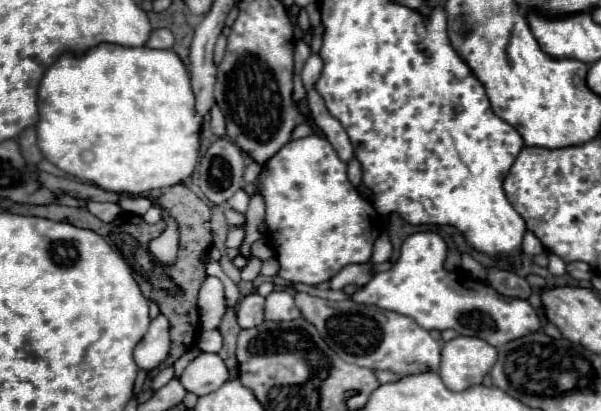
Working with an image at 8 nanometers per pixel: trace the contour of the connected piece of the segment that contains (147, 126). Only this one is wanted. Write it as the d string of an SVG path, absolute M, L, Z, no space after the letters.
M99 43L91 49L87 49L83 55L73 55L73 53L65 53L61 55L43 75L41 83L39 83L39 99L37 99L37 107L39 107L39 121L37 121L37 145L43 153L43 157L47 161L51 161L55 167L59 167L65 173L75 175L77 179L83 181L91 181L95 185L99 185L105 191L113 191L113 193L125 193L125 195L143 195L147 191L153 189L161 189L161 187L171 187L181 183L183 179L191 177L195 171L195 165L199 161L199 143L201 143L201 129L205 125L205 119L201 119L197 115L197 111L193 111L193 91L189 87L189 71L183 65L183 61L179 59L179 55L173 49L167 51L155 51L149 47L123 47L123 45L115 45L115 43Z

